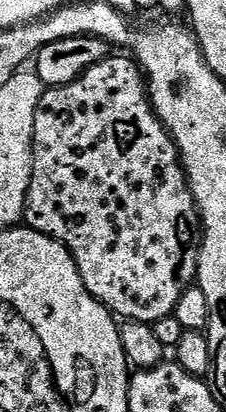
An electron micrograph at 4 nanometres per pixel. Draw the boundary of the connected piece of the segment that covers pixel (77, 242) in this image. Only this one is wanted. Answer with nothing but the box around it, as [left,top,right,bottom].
[24,54,202,325]

